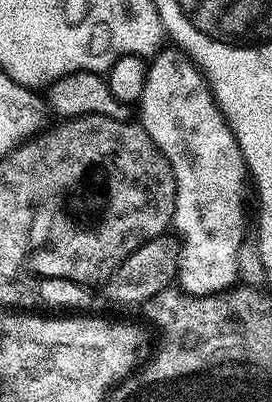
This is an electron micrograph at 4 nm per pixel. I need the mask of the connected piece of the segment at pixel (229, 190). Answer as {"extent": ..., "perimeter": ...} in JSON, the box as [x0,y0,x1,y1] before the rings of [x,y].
{"extent":[139,46,251,296],"perimeter":[[[173,46],[166,47],[152,57],[148,65],[147,86],[143,86],[139,101],[139,123],[147,130],[155,146],[159,146],[175,174],[177,193],[172,227],[181,245],[176,283],[191,296],[211,296],[214,292],[224,292],[226,288],[234,287],[239,280],[239,260],[246,247],[245,227],[251,224],[251,216],[245,213],[245,195],[251,192],[245,159],[235,134],[209,88],[208,80],[184,52]]]}

